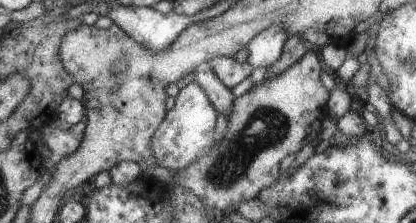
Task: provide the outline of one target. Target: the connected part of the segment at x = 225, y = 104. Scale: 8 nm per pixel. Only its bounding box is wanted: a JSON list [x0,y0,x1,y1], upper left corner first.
[193,69,235,119]

